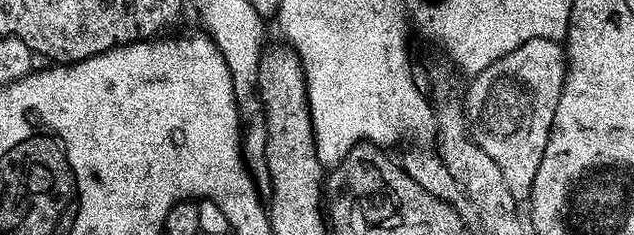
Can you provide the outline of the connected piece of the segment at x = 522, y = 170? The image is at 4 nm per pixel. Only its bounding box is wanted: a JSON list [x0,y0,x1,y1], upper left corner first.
[464,39,566,200]

